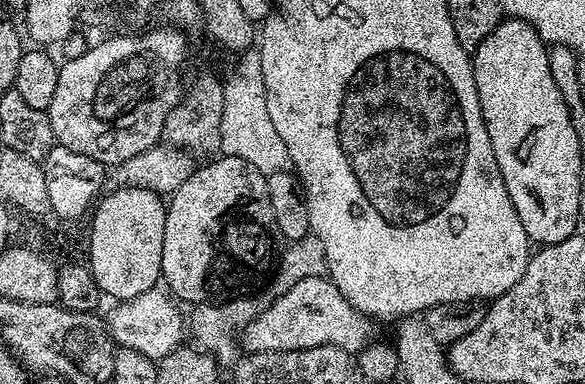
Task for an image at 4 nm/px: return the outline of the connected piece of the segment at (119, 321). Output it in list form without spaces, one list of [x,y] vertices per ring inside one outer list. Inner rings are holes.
[[[152,289],[137,293],[137,297],[132,299],[116,302],[115,308],[105,315],[105,322],[111,338],[119,347],[137,349],[137,353],[145,353],[145,357],[158,361],[173,353],[184,342],[185,315],[183,319],[178,305],[180,306],[166,290]]]

